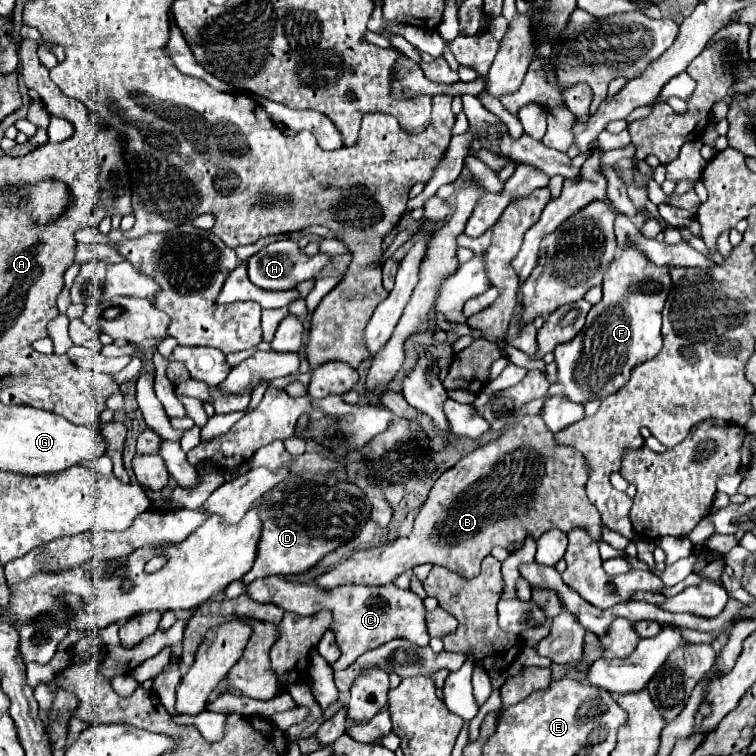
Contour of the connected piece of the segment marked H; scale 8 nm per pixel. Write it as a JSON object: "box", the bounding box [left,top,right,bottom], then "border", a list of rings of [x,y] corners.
{"box":[248,240,330,290],"border":[[[290,240],[272,242],[270,246],[262,248],[248,260],[248,278],[252,280],[254,286],[258,286],[262,290],[292,290],[292,288],[296,288],[298,282],[318,276],[320,270],[328,264],[328,260],[330,260],[328,254],[316,254],[312,258],[308,258],[304,254],[304,262],[302,262],[302,250],[298,248],[298,244],[294,244]]]}

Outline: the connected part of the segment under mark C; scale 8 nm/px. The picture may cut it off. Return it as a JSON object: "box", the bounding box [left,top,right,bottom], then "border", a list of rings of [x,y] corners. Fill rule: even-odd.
{"box":[246,576,430,670],"border":[[[268,576],[246,584],[246,594],[256,602],[280,604],[280,608],[284,608],[286,612],[294,612],[300,616],[312,616],[312,612],[330,610],[332,632],[336,634],[336,642],[342,650],[340,660],[332,664],[334,670],[348,668],[362,652],[378,648],[394,638],[404,638],[418,646],[428,646],[430,642],[422,600],[412,590],[404,590],[394,584],[386,586],[344,584],[340,588],[334,588],[332,592],[320,592],[314,584],[298,584],[288,582],[280,576]]]}

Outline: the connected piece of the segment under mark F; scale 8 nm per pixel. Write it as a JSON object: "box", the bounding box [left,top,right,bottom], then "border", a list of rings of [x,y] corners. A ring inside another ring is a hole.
{"box":[554,240,672,402],"border":[[[626,240],[604,276],[604,298],[592,306],[584,330],[554,350],[558,366],[558,384],[564,386],[562,394],[572,402],[600,400],[616,394],[630,378],[634,366],[648,362],[662,348],[662,308],[672,288],[670,270],[656,266],[632,242]]]}

